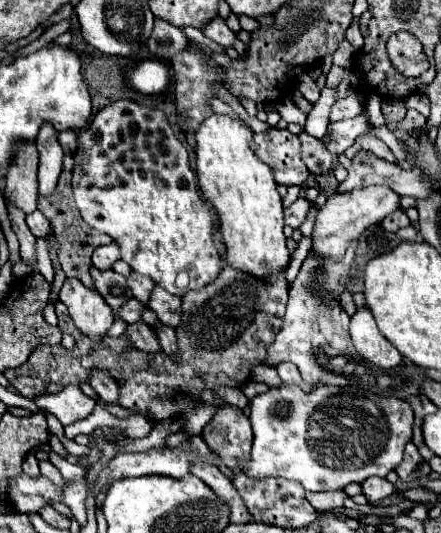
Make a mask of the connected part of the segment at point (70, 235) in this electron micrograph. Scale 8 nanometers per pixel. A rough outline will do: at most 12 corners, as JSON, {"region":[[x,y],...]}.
{"region":[[70,176],[40,196],[66,276],[94,288],[90,258],[112,238],[82,220]]}

